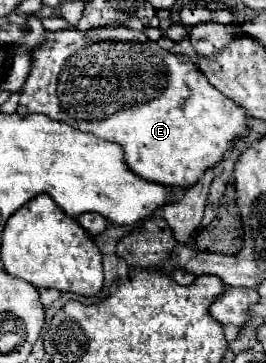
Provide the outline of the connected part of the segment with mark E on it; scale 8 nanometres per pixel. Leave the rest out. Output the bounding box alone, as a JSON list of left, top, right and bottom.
[17,35,249,189]

